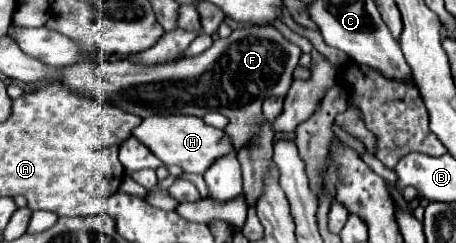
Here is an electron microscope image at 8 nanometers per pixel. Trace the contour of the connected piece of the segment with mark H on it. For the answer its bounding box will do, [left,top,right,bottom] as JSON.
[133,117,237,175]

